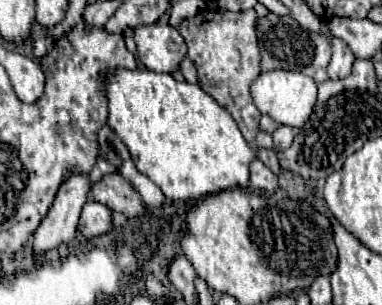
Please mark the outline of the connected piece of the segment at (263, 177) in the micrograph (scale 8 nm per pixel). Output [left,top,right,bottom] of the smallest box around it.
[250,158,278,190]

